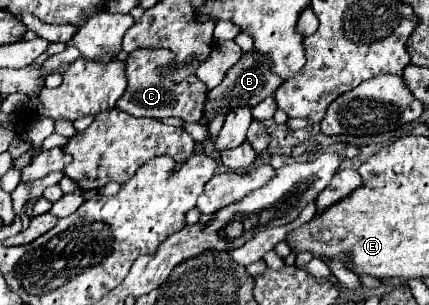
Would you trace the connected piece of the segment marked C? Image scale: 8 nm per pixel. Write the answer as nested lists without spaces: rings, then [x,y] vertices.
[[[136,49],[126,59],[126,77],[128,77],[128,89],[122,99],[118,99],[116,107],[138,117],[178,117],[182,121],[200,121],[202,119],[202,107],[206,101],[206,85],[196,77],[190,75],[184,81],[176,83],[172,81],[164,71],[172,69],[176,65],[174,53],[170,49]]]

